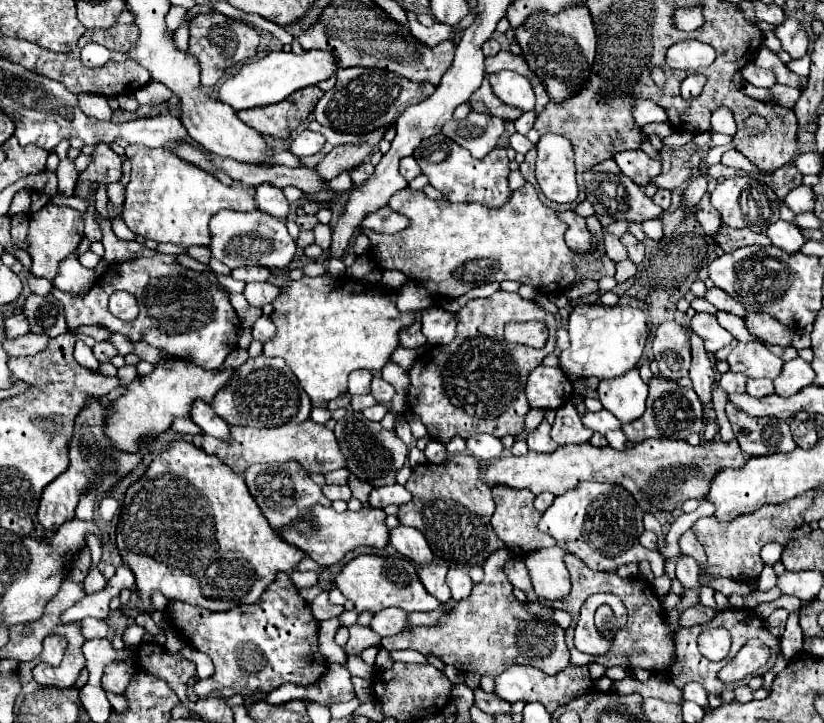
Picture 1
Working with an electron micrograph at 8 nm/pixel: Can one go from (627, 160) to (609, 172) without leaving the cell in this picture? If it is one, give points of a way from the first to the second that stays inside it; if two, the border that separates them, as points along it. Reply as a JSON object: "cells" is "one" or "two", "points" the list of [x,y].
{"cells":"two","points":[[613,158],[613,161],[619,166],[623,175],[626,175],[633,183],[644,188]]}

